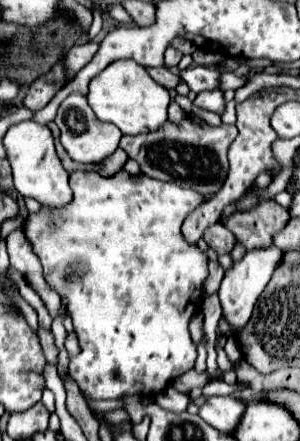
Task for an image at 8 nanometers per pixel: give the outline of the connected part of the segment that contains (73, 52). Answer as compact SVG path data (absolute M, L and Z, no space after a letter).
M89 42L85 46L73 46L67 54L67 60L65 60L67 72L69 74L79 72L79 68L83 68L87 62L91 62L91 58L95 56L97 50L99 50L99 42Z

